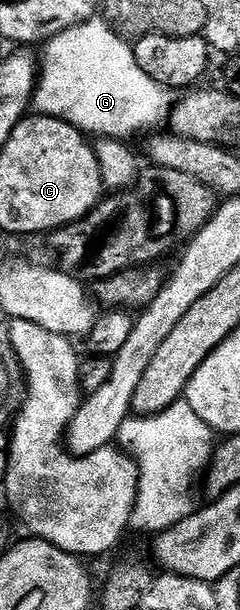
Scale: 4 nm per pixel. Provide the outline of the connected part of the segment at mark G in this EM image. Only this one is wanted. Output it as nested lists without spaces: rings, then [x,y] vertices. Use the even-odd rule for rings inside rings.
[[[101,16],[89,19],[78,27],[68,28],[51,42],[51,51],[43,62],[49,76],[49,96],[85,96],[86,131],[99,132],[102,137],[125,140],[137,130],[149,128],[170,117],[176,107],[176,93],[150,76],[142,67],[138,53],[117,30]]]

